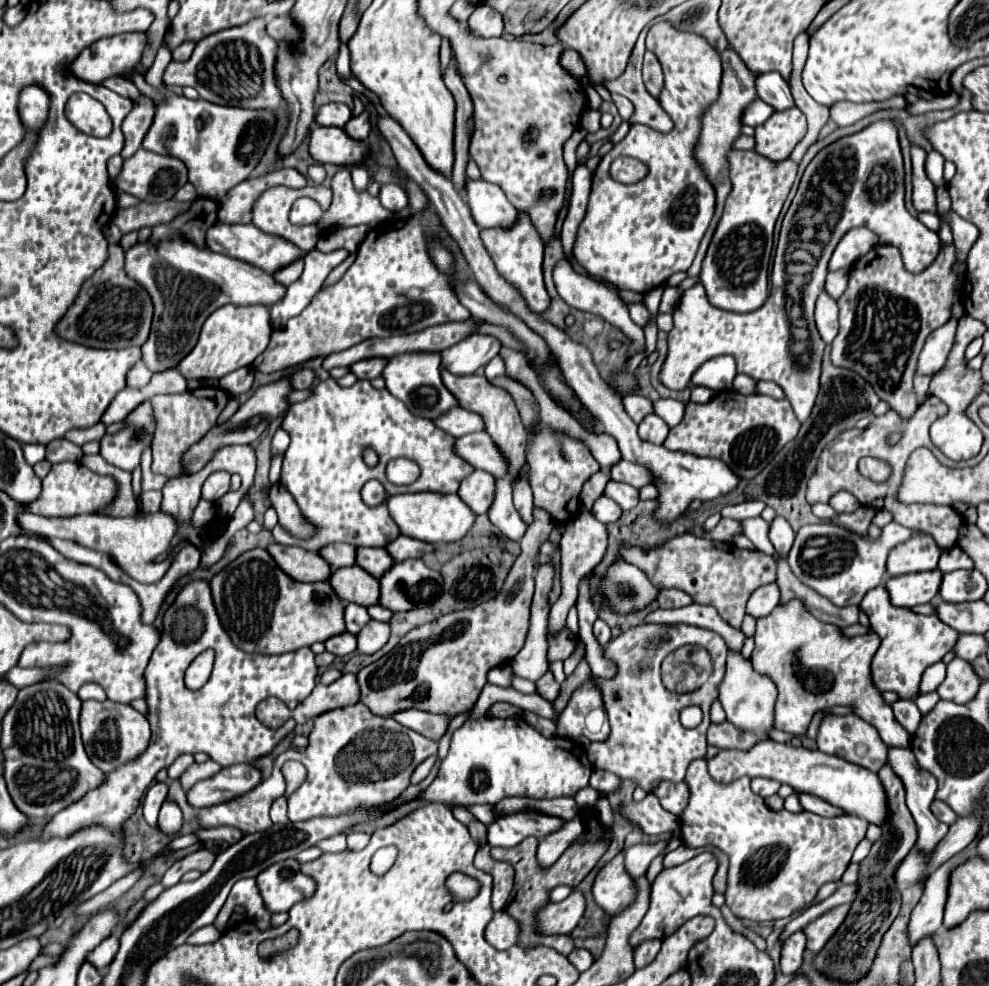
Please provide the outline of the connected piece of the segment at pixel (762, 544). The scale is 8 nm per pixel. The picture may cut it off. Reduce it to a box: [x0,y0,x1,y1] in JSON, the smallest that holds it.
[743,517,775,555]

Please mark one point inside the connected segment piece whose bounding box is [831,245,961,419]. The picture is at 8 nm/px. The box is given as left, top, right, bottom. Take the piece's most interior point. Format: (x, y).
(881, 331)

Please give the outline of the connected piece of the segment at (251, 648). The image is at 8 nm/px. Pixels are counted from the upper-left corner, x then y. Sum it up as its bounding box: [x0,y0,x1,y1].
[211,549,345,655]

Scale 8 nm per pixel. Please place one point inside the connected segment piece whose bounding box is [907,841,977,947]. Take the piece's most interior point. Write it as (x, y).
(926, 918)

